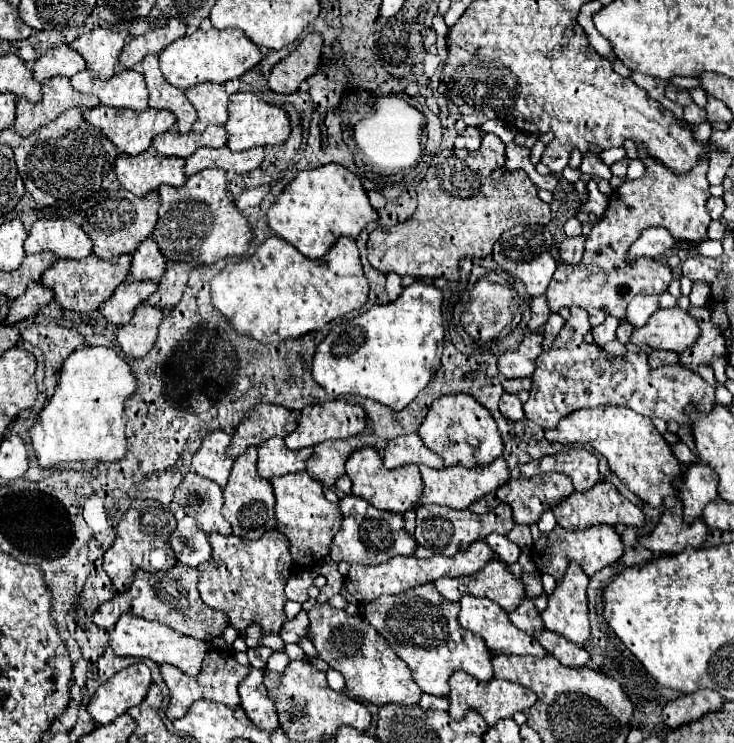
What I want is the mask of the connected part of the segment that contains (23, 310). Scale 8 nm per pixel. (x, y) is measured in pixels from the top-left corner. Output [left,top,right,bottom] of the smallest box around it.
[5,283,53,325]

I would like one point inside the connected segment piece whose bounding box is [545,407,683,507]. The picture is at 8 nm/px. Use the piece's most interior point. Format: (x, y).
(637, 453)

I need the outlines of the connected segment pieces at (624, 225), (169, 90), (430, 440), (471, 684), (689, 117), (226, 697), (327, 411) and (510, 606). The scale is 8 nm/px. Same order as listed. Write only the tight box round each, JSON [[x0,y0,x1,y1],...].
[[547,145,711,327],[141,55,197,133],[419,393,503,467],[449,671,535,725],[683,103,707,125],[161,649,249,721],[285,399,365,449],[435,559,525,611]]

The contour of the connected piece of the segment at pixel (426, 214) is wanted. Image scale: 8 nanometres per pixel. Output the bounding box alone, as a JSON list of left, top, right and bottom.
[367,133,551,281]

